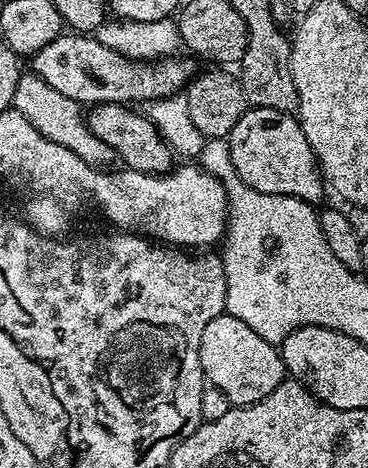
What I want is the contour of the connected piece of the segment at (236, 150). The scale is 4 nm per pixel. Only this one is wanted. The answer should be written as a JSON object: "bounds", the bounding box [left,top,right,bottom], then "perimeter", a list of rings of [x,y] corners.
{"bounds":[227,106,326,203],"perimeter":[[[254,106],[244,111],[242,120],[234,124],[227,136],[230,148],[230,160],[234,164],[234,172],[250,188],[258,192],[270,192],[282,196],[294,196],[304,202],[319,203],[319,198],[326,194],[326,183],[320,173],[320,165],[316,162],[314,152],[310,148],[310,140],[306,140],[306,132],[302,132],[299,117],[287,114],[274,108]]]}

